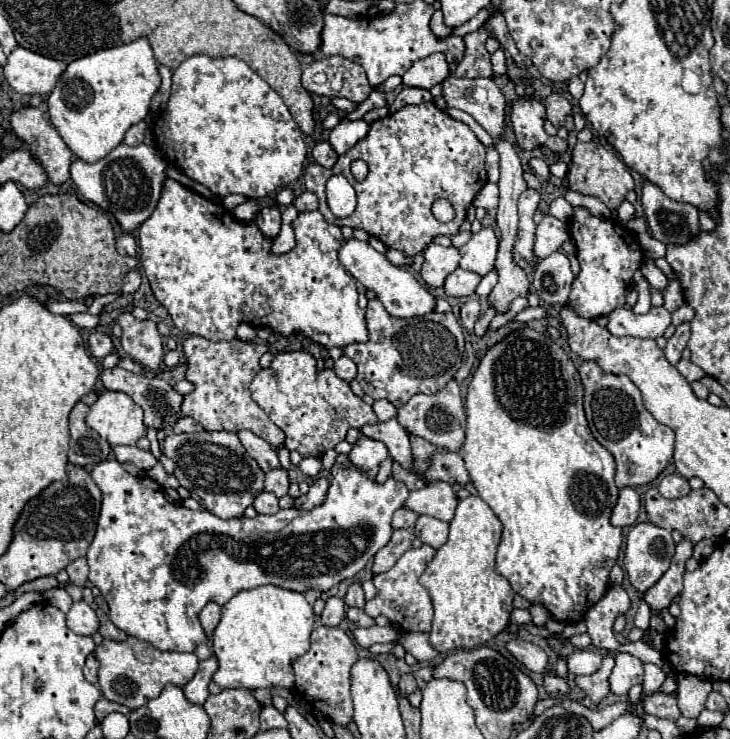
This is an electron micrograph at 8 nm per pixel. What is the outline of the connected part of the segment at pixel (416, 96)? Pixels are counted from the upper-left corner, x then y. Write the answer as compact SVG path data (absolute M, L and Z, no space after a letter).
M404 86L404 88L400 90L400 94L396 96L396 100L390 104L390 112L402 110L402 108L408 106L408 104L422 104L422 102L428 102L428 100L432 100L432 94L430 94L428 90Z

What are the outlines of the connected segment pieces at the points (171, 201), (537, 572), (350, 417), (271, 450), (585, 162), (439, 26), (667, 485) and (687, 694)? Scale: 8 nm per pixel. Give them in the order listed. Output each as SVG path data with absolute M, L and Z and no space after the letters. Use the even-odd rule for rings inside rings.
M164 178L156 210L138 228L140 262L156 300L168 310L174 326L182 332L208 340L232 340L236 336L236 326L246 322L256 328L268 326L282 336L302 332L326 348L366 342L368 330L364 310L358 306L356 280L354 276L348 276L338 262L338 250L344 244L340 228L326 222L318 210L300 212L292 222L292 228L296 232L296 248L288 254L274 256L270 254L272 242L260 236L254 222L240 224L222 204L196 194L172 178Z
M520 328L514 330L506 336L506 340L494 344L492 348L486 350L486 354L482 356L478 368L472 374L470 386L468 386L468 394L466 394L466 442L460 450L466 470L480 494L480 498L492 508L492 512L498 516L498 520L502 522L502 540L498 544L498 554L496 554L496 572L502 574L504 578L508 578L512 590L520 596L524 596L528 602L536 604L544 604L552 616L566 620L566 622L574 622L574 620L582 620L584 612L588 610L588 606L592 606L594 602L598 602L602 598L602 594L608 588L608 574L618 558L618 550L622 546L622 530L614 528L608 520L610 520L610 512L618 500L618 488L614 484L614 456L600 446L586 422L584 410L582 410L582 384L578 378L578 370L574 366L574 362L570 360L570 356L544 332L532 330L532 328Z
M306 350L278 352L270 368L256 374L250 392L254 402L286 434L286 448L300 452L302 458L320 458L326 450L342 442L350 428L362 430L362 426L378 422L372 406L354 396L350 384L340 380L332 368L318 372L316 358Z
M238 430L236 436L240 438L240 442L242 442L242 446L246 448L246 452L260 464L260 468L262 468L264 472L280 466L276 448L270 446L266 440L262 440L260 436L256 436L256 434L248 432L248 430Z
M598 138L590 142L578 142L572 150L572 162L570 162L570 190L576 190L580 194L590 194L600 198L610 210L616 210L626 194L634 190L634 180L630 176L628 166Z
M436 10L434 12L434 16L432 16L432 22L430 22L430 28L432 28L432 32L436 34L436 36L448 36L448 32L452 32L452 28L448 28L446 24L444 24L444 18L442 18L442 12L440 10Z
M666 474L660 484L658 484L658 492L664 496L664 498L682 498L690 492L690 486L688 486L688 480L680 474Z
M678 674L678 708L682 716L698 716L704 710L704 702L712 692L712 682L698 676Z

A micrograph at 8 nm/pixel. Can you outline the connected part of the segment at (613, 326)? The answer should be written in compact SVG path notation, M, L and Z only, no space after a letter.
M616 308L608 314L608 332L614 336L658 338L670 326L670 312L666 308L650 308L648 314L638 316L626 308Z

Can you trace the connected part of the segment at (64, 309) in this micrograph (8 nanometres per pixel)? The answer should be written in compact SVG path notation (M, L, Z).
M64 300L64 302L48 302L46 306L54 314L62 314L62 316L72 316L76 312L86 312L88 310L86 304L82 304L82 302L70 302L70 300Z

